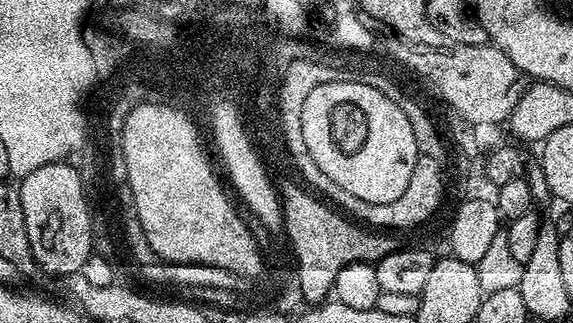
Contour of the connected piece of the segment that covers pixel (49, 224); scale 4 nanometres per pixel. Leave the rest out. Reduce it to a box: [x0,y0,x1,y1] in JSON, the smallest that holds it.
[19,161,93,274]

